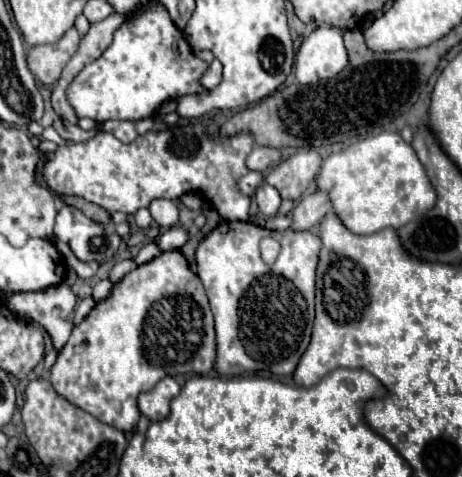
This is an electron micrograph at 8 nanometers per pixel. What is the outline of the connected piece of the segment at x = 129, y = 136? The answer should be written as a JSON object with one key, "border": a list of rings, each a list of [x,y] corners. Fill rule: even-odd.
{"border":[[[108,120],[104,122],[104,130],[114,134],[118,140],[122,140],[124,144],[130,144],[132,140],[136,140],[136,124],[134,122],[120,122],[120,120]]]}

